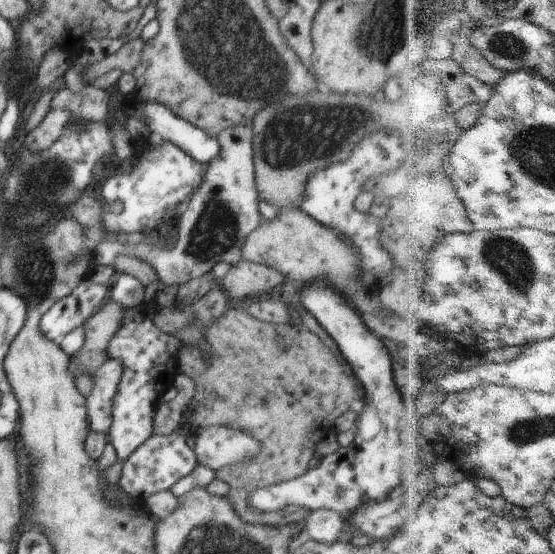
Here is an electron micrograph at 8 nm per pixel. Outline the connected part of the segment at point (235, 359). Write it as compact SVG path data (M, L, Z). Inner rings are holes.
M230 304L228 310L217 318L205 331L209 348L184 348L180 351L178 372L188 375L195 382L194 398L191 400L191 417L184 430L192 425L208 428L210 425L226 425L253 435L260 442L258 458L247 463L234 463L218 469L215 478L207 486L208 492L219 497L226 496L234 511L246 523L264 525L287 525L306 520L312 510L298 504L289 504L277 512L249 511L249 494L257 489L277 485L295 479L306 473L316 444L331 433L338 434L335 420L349 411L350 403L358 399L354 379L344 374L329 348L320 338L311 332L300 332L300 327L290 324L272 325L260 322L247 313L247 310L235 309ZM205 350L211 350L210 357L205 357Z

